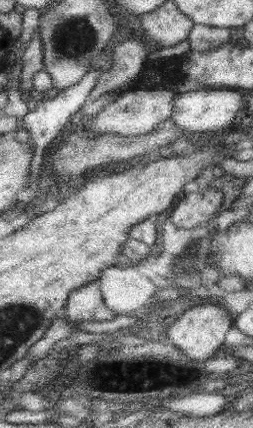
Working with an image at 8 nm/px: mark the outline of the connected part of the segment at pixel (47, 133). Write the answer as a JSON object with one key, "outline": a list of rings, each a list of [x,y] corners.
{"outline":[[[98,68],[85,73],[81,80],[59,91],[45,101],[39,101],[37,108],[29,111],[22,119],[35,146],[47,148],[49,143],[61,132],[61,128],[88,101],[88,94],[101,76]]]}

